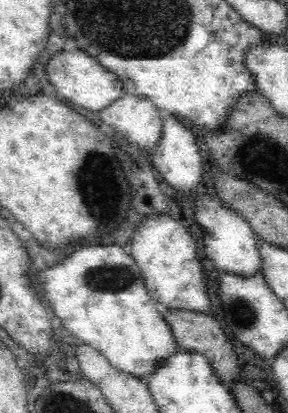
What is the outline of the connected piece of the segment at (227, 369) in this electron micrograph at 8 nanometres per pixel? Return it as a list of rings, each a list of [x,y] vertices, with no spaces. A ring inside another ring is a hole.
[[[155,302],[155,308],[168,324],[170,333],[174,337],[174,345],[181,350],[201,353],[210,364],[213,374],[223,384],[240,381],[238,378],[240,377],[240,367],[232,343],[228,341],[226,334],[221,330],[219,322],[212,315],[182,308],[170,309],[158,302]]]

